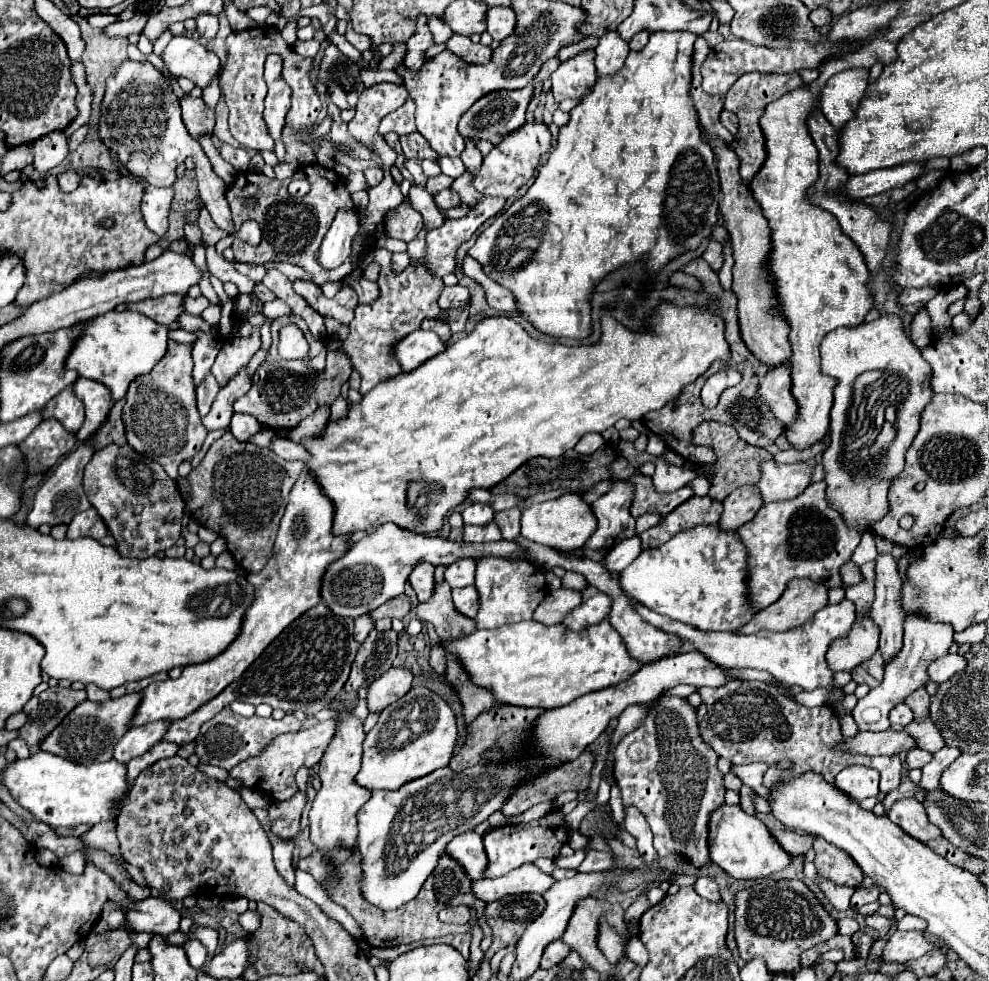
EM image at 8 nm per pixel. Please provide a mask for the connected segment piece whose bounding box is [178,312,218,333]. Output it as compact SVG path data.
M186 312L182 313L178 322L183 329L190 332L204 331L204 333L208 333L212 329L218 329L218 325L208 325L200 316L193 316Z

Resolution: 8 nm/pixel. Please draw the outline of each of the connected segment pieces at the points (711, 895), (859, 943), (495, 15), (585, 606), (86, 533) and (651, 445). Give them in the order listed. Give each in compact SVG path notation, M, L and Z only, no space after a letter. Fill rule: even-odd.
M700 877L694 887L696 887L696 893L702 895L702 897L706 897L708 901L720 901L718 885L716 885L714 879L710 879L710 877Z
M860 929L860 931L856 931L856 933L852 935L852 941L854 941L854 945L856 945L856 955L868 957L868 953L870 953L870 947L872 947L874 939L872 939L864 929Z
M490 7L486 13L486 21L488 21L488 33L492 35L494 41L502 41L502 39L514 35L516 15L512 9Z
M596 593L588 601L582 601L574 611L570 611L562 619L562 625L568 627L568 629L572 629L572 631L580 631L580 629L584 629L588 625L598 625L598 623L602 623L602 621L608 619L610 607L612 607L610 595Z
M94 507L74 515L74 519L68 525L68 537L70 539L78 539L78 537L92 537L96 541L100 541L102 545L110 545L116 547L116 539L110 537L108 527L104 525L102 517L96 513Z
M654 433L648 435L648 443L646 451L654 456L662 455L666 450L666 443L662 441L661 437Z

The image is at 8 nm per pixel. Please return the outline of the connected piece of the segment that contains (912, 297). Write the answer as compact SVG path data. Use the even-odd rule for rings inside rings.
M924 287L924 289L904 289L898 297L898 305L910 305L910 303L928 303L936 295L936 289Z

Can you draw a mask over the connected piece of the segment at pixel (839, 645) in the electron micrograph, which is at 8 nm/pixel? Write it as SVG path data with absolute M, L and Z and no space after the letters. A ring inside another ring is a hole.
M870 615L862 621L856 619L854 627L844 635L842 639L834 639L826 653L826 663L830 663L830 669L836 671L848 671L852 673L858 665L872 659L872 655L879 648L880 629Z

